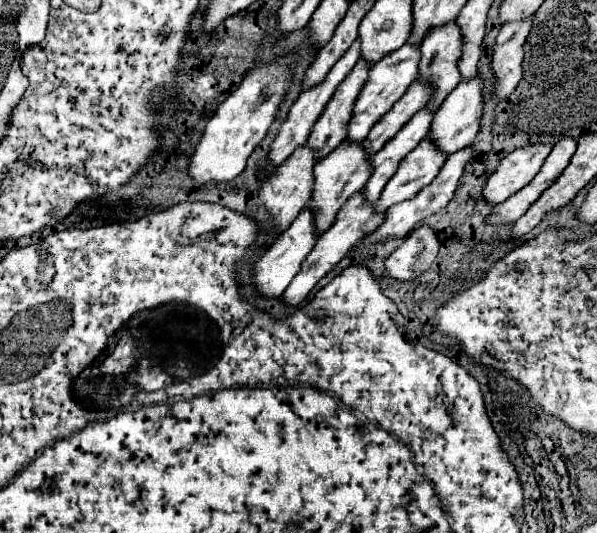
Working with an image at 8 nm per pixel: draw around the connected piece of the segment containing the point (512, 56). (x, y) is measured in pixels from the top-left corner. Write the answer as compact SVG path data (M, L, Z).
M533 16L527 22L509 22L503 26L495 38L491 70L495 74L495 96L507 98L521 80L523 62L523 42L533 24Z

